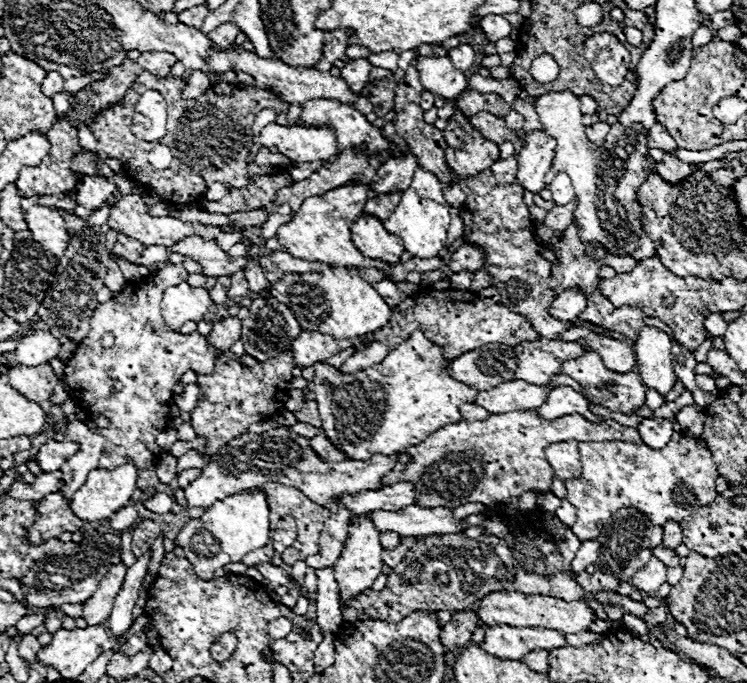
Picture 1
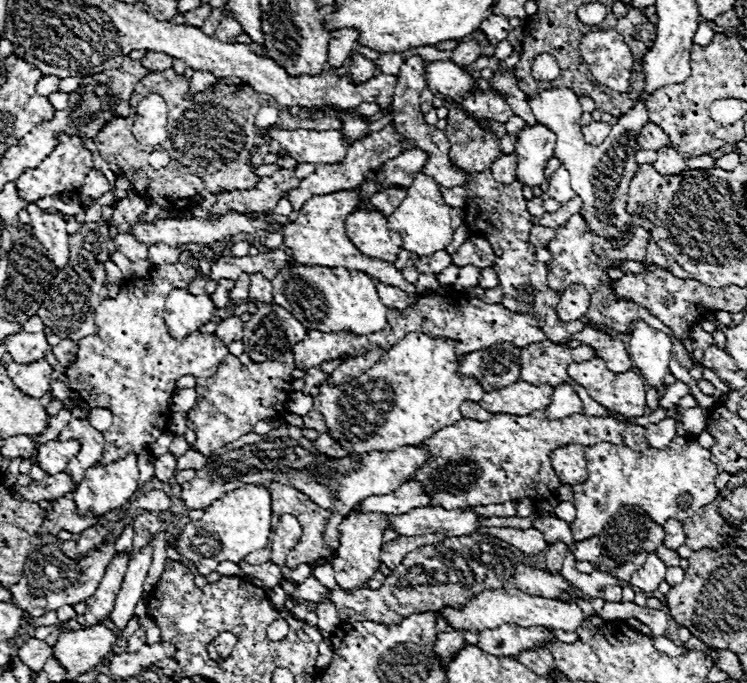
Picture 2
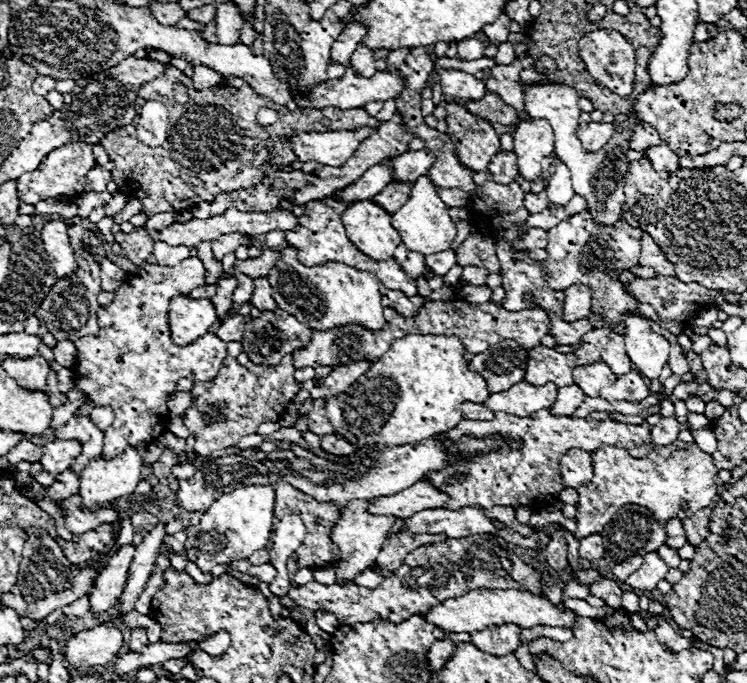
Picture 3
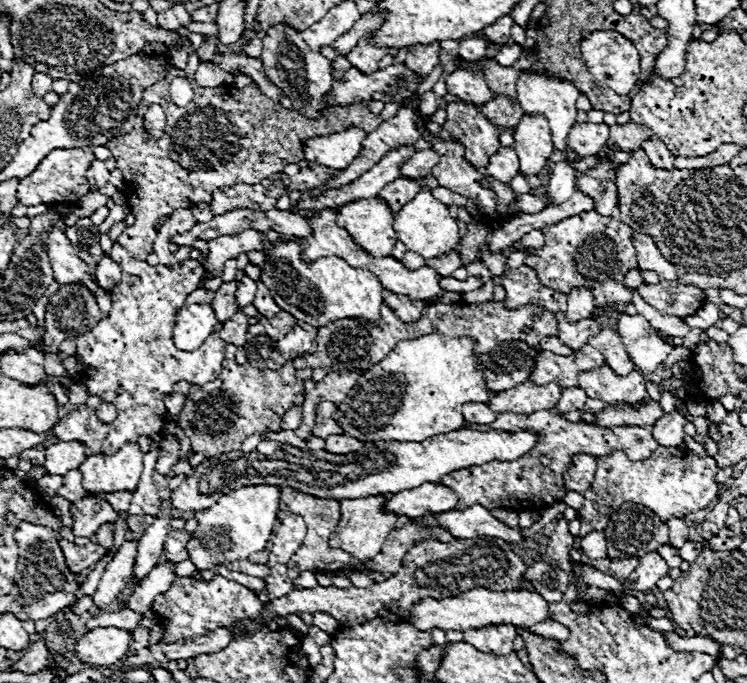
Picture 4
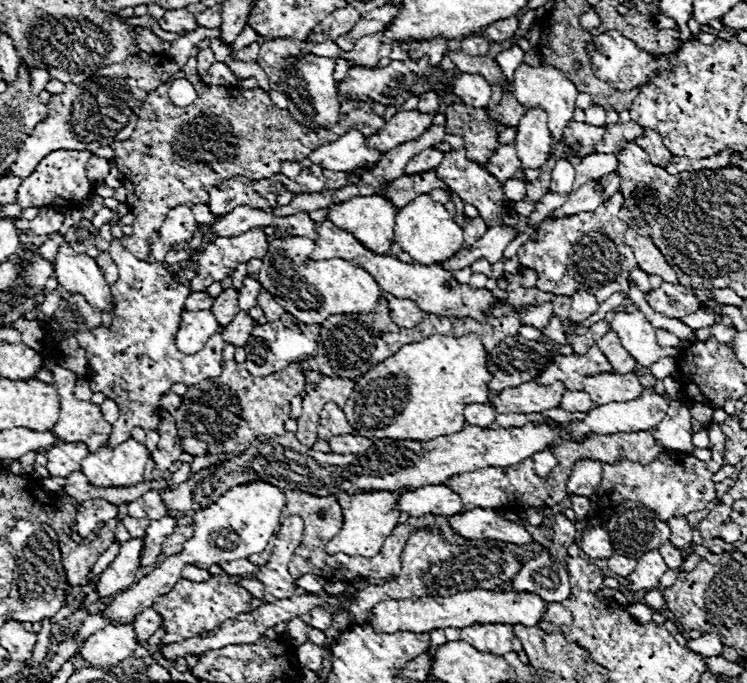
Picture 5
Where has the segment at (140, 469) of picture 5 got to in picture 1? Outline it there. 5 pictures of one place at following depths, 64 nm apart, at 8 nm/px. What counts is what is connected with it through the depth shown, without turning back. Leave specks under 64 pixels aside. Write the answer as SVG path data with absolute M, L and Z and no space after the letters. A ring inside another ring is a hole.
M128 460L126 464L120 464L112 470L102 470L102 468L90 470L86 482L72 496L72 512L84 522L104 520L110 514L118 512L120 508L128 506L128 502L132 498L132 492L136 490L136 482L138 482L138 468L134 466L132 460Z

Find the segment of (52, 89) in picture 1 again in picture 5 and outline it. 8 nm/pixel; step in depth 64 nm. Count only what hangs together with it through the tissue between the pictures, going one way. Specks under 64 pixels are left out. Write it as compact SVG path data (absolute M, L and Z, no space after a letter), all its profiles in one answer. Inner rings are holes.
M28 68L28 74L30 74L30 86L34 94L40 94L44 86L50 82L50 74L44 68Z

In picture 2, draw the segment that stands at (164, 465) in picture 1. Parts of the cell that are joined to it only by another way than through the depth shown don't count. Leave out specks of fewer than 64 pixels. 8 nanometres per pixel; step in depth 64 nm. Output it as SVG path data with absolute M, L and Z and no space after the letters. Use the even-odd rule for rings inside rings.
M162 454L154 460L154 476L160 480L160 482L166 482L174 476L174 470L176 470L176 456L172 454Z

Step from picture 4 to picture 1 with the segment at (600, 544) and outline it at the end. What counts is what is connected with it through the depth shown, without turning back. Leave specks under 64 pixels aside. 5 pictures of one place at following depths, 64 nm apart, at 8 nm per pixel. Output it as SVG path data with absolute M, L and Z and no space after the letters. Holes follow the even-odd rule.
M594 538L594 540L584 540L572 560L572 572L582 572L588 564L594 564L600 556L600 542Z

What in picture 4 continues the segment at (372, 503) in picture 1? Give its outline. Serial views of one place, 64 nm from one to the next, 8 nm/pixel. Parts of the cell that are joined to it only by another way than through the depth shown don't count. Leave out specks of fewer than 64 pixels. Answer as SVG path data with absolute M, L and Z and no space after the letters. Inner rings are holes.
M426 482L424 486L412 488L412 490L402 490L398 494L394 494L388 504L386 510L394 512L394 514L404 514L408 518L418 518L424 514L440 514L440 512L450 512L456 510L458 498L456 494L452 494L452 490L448 490L442 484L432 486L430 482Z

